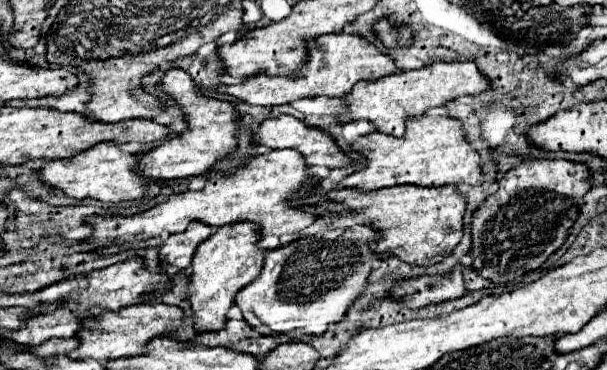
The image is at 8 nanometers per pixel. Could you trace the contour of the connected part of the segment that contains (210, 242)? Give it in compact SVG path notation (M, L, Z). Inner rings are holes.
M234 222L234 226L220 226L208 240L204 240L192 260L192 284L188 288L188 300L196 312L196 330L222 330L226 326L226 314L234 304L234 298L242 286L258 278L266 250L260 248L262 234L252 222Z

